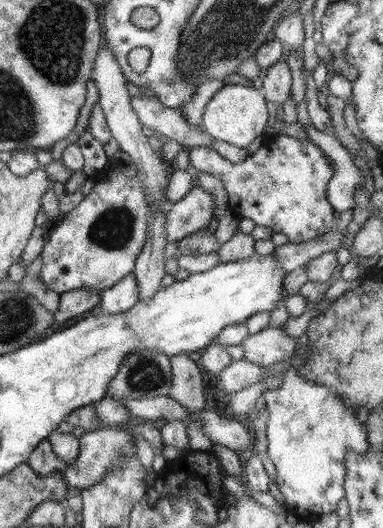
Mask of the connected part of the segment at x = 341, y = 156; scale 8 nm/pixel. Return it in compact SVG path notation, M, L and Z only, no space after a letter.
M306 124L305 130L311 141L335 163L334 174L326 188L330 205L339 213L353 211L356 205L355 191L357 187L364 186L364 174L337 138L318 130L313 124Z

